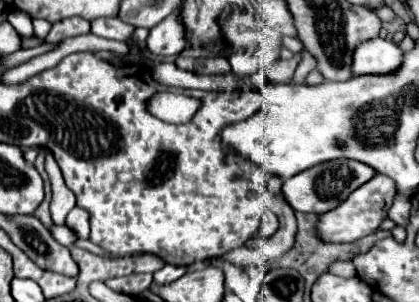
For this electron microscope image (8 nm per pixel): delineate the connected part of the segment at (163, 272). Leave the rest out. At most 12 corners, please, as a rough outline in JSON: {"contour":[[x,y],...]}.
{"contour":[[164,265],[154,283],[166,285],[186,273],[186,267]]}

